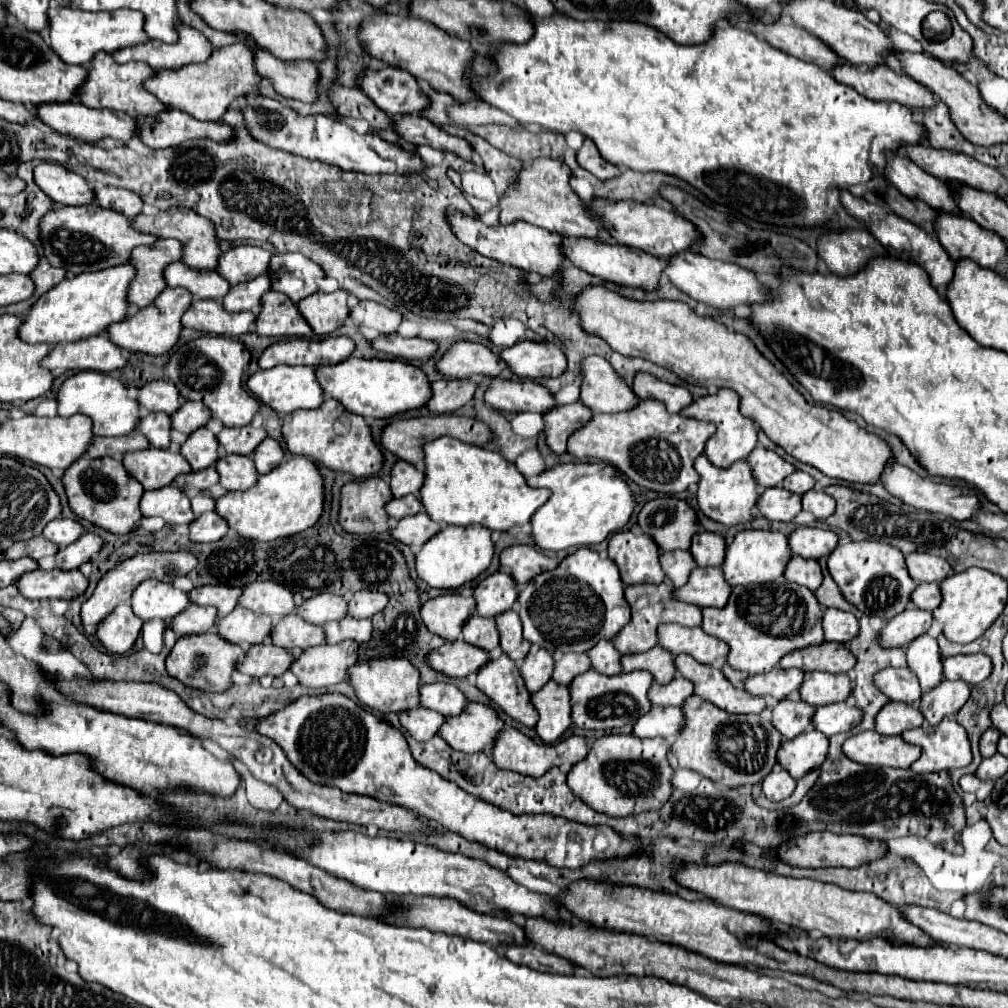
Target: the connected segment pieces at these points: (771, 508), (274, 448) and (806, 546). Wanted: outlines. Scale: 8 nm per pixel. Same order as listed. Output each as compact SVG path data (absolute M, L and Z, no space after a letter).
M766 488L758 496L756 510L766 520L788 522L788 520L792 520L802 510L800 494L792 494L792 492L784 490L784 488Z
M266 438L262 440L262 444L258 444L258 448L254 450L254 466L258 468L258 474L266 474L270 472L272 468L276 468L284 458L284 452L280 448L280 444L272 438Z
M804 526L804 528L796 528L788 536L788 546L792 554L814 560L828 556L836 548L836 544L838 544L838 536L832 530L824 530L824 528Z

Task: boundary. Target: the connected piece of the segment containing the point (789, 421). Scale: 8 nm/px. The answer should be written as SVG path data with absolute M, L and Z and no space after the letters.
M590 286L580 296L574 296L574 304L584 330L604 338L612 350L624 356L650 360L672 370L688 384L704 388L726 386L736 390L744 416L758 422L766 436L790 456L818 468L830 478L846 482L878 482L886 460L892 456L882 438L862 430L856 422L846 420L838 410L808 404L788 378L762 356L748 336L728 330L714 318L698 316L682 302L636 302L610 292L604 286Z

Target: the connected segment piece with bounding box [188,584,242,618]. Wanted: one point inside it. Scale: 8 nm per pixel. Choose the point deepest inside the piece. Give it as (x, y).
(225, 598)

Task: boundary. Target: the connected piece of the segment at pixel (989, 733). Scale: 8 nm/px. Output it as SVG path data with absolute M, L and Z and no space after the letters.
M988 728L982 736L980 736L980 754L982 758L990 758L992 754L996 754L996 744L998 744L998 738L1000 738L1000 732L996 728Z

